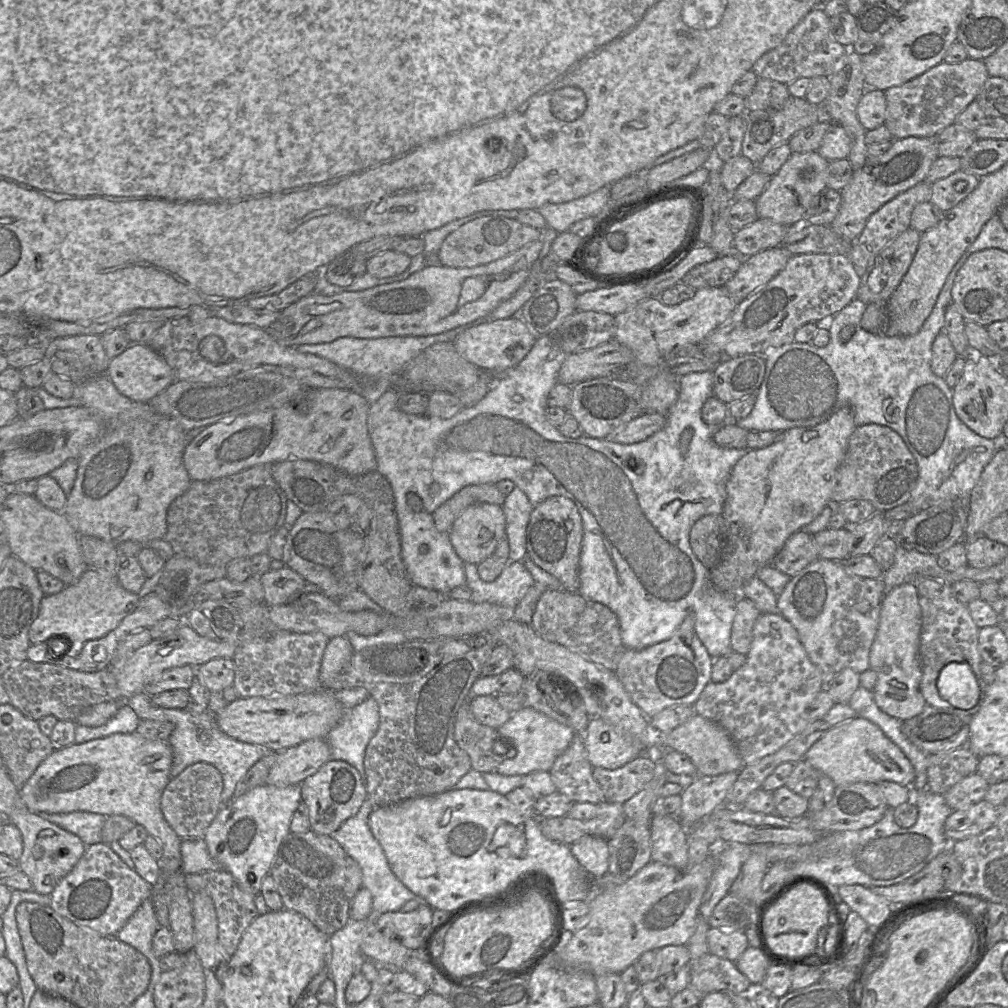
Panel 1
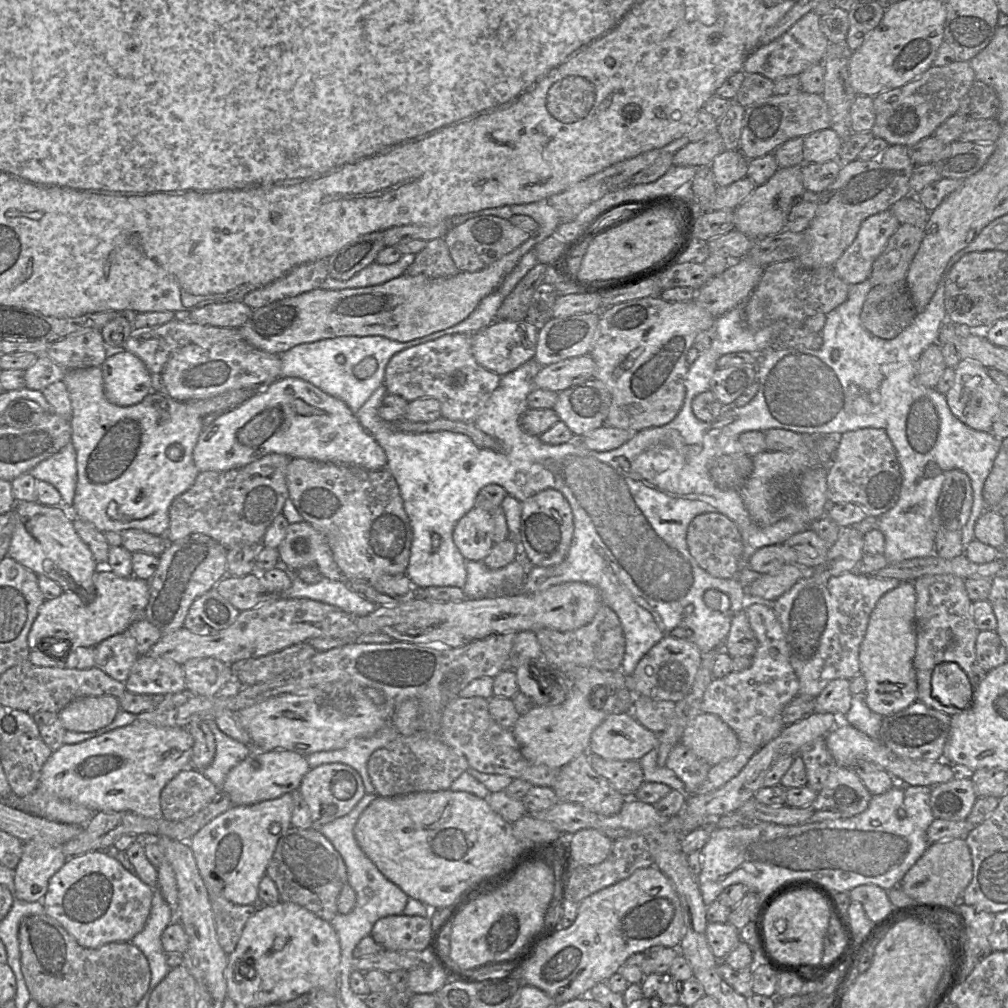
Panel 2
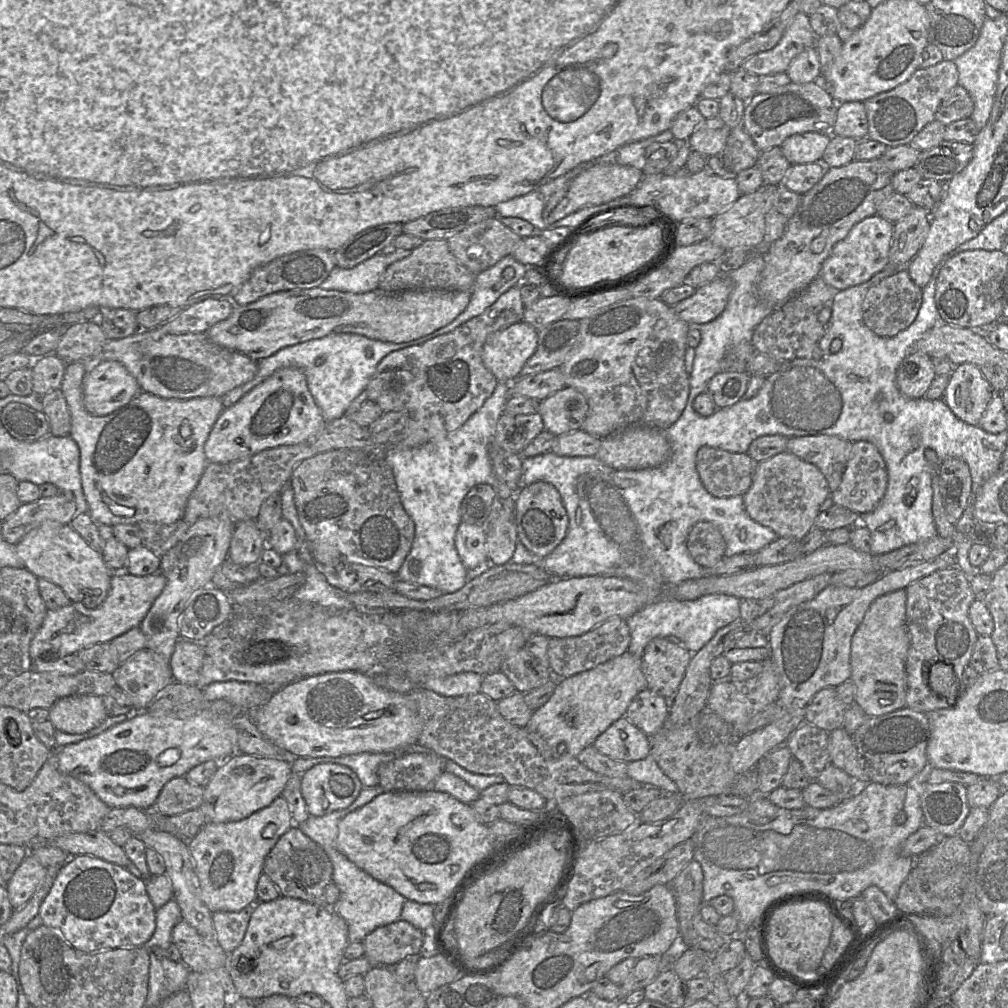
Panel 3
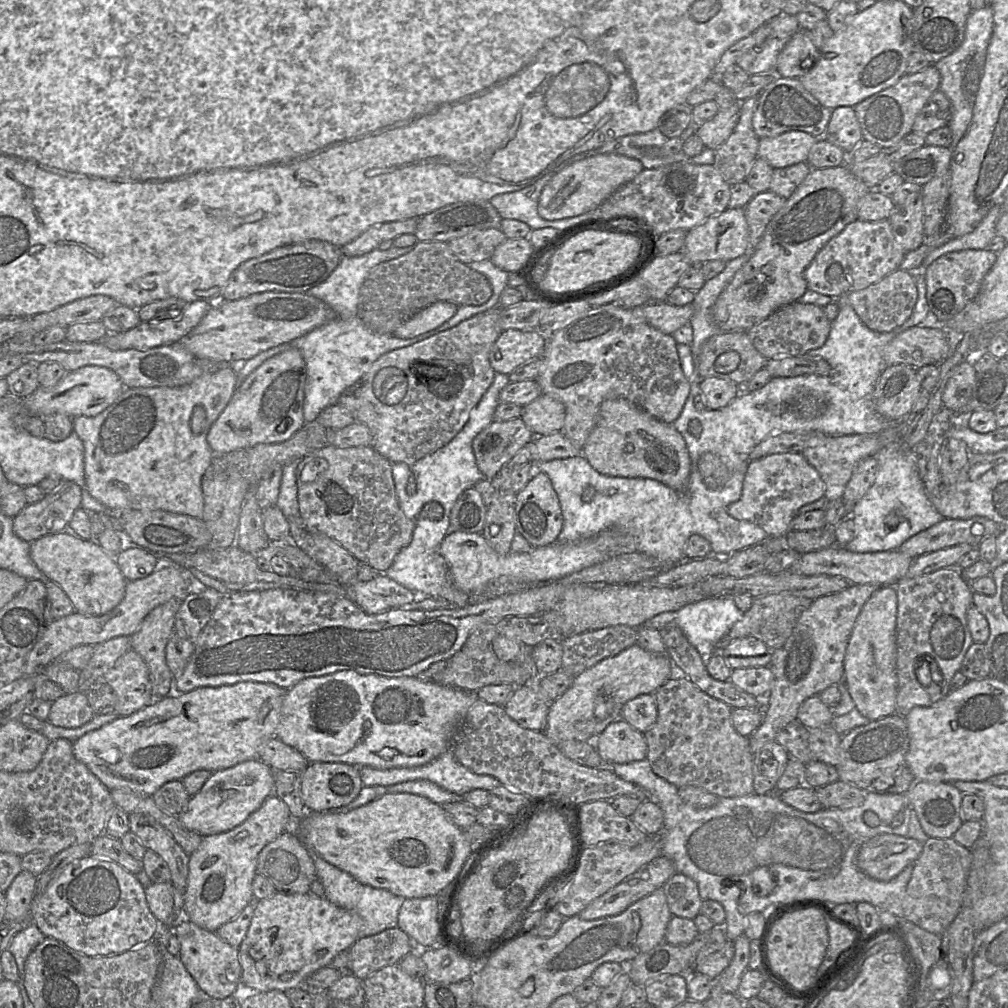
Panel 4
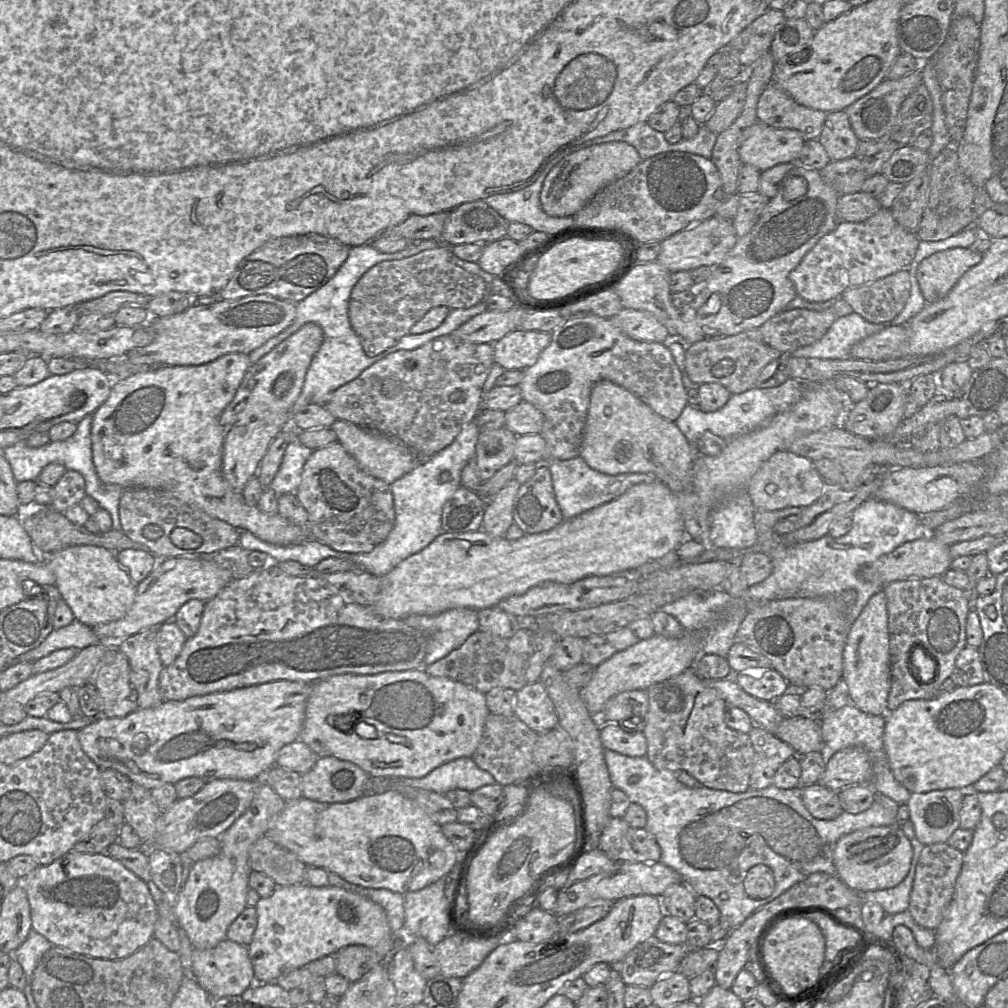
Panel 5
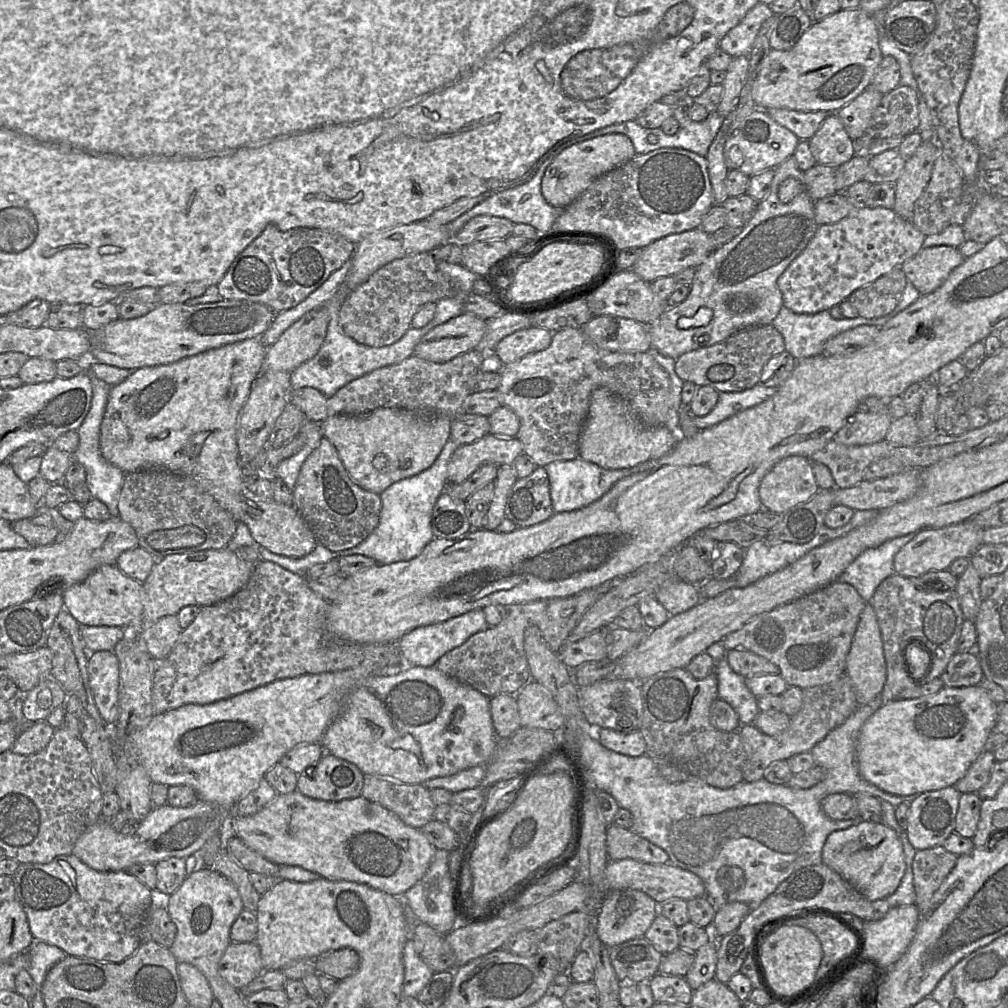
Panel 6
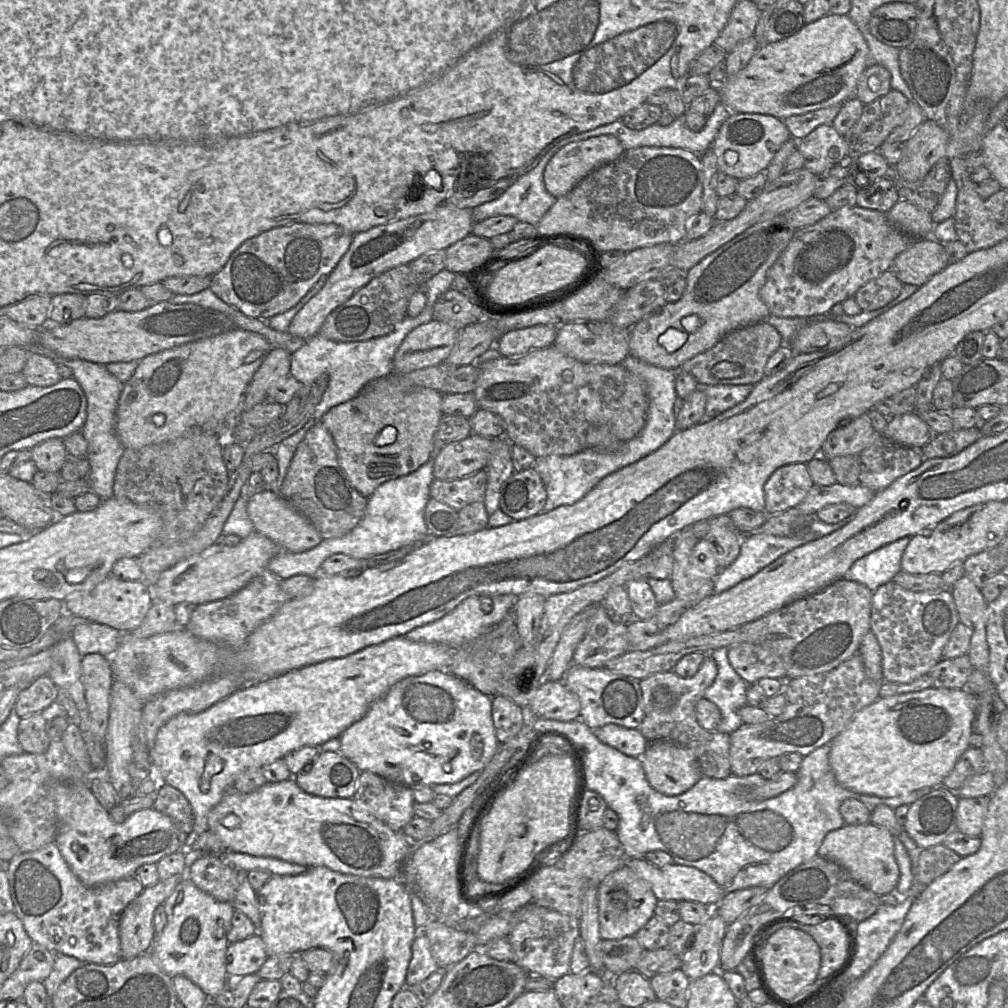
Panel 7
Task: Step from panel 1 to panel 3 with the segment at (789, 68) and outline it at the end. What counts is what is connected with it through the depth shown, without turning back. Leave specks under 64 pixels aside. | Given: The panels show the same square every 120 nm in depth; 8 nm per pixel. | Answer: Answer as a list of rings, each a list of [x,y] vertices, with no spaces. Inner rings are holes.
[[[799,11],[773,48],[753,54],[740,68],[757,76],[785,72],[796,55],[815,46],[817,38],[809,15]]]

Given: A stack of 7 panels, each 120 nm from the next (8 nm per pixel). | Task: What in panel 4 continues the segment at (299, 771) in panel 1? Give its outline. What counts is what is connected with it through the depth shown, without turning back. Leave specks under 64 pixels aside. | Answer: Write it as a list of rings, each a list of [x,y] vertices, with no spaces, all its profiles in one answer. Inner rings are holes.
[[[260,759],[213,772],[202,789],[191,797],[187,811],[179,819],[186,828],[201,836],[230,831],[262,806],[274,793],[274,785],[274,770]]]

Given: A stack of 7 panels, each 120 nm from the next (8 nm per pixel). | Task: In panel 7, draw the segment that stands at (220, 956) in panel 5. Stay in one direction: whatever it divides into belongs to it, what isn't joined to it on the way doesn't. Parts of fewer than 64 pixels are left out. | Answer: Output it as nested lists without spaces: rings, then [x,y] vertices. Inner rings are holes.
[[[259,933],[229,943],[226,951],[226,970],[229,976],[257,974],[268,957],[265,944]]]

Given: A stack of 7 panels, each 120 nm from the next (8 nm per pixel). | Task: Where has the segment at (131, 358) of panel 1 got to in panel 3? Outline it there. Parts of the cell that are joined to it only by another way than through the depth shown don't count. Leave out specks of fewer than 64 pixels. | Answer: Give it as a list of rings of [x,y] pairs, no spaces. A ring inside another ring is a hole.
[[[118,361],[94,362],[83,379],[84,405],[95,416],[111,414],[141,391],[136,379]]]

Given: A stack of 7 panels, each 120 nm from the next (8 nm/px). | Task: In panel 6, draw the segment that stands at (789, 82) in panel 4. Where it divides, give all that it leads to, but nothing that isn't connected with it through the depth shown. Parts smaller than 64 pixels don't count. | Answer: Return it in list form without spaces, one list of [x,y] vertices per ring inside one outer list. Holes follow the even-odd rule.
[[[785,108],[766,110],[772,119],[793,132],[800,140],[809,140],[830,115],[826,111],[797,111]]]

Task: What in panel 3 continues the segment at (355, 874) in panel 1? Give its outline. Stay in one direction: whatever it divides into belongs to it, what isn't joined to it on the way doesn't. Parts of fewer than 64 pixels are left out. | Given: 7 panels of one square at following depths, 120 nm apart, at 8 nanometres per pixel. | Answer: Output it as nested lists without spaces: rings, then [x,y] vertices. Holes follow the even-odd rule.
[[[293,825],[278,839],[265,858],[263,873],[275,884],[281,896],[327,906],[325,887],[332,883],[332,862],[324,849],[306,836],[298,825]]]

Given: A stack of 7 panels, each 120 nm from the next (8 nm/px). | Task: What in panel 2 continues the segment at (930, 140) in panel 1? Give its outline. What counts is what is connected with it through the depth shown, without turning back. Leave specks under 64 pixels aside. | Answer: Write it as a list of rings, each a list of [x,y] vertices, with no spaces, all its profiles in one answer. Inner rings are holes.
[[[899,144],[889,145],[878,157],[869,161],[854,160],[842,164],[836,180],[819,193],[816,214],[804,231],[808,250],[797,258],[799,265],[806,269],[833,267],[853,243],[866,218],[888,210],[911,194],[909,180],[914,168],[908,147]]]

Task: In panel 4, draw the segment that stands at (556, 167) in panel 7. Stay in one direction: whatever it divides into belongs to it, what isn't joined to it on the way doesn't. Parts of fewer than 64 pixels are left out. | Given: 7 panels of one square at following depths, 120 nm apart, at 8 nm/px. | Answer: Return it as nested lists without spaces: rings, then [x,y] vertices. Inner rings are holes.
[[[613,153],[599,154],[564,165],[543,188],[538,200],[538,214],[547,220],[559,220],[586,213],[598,207],[643,169],[639,160]]]

